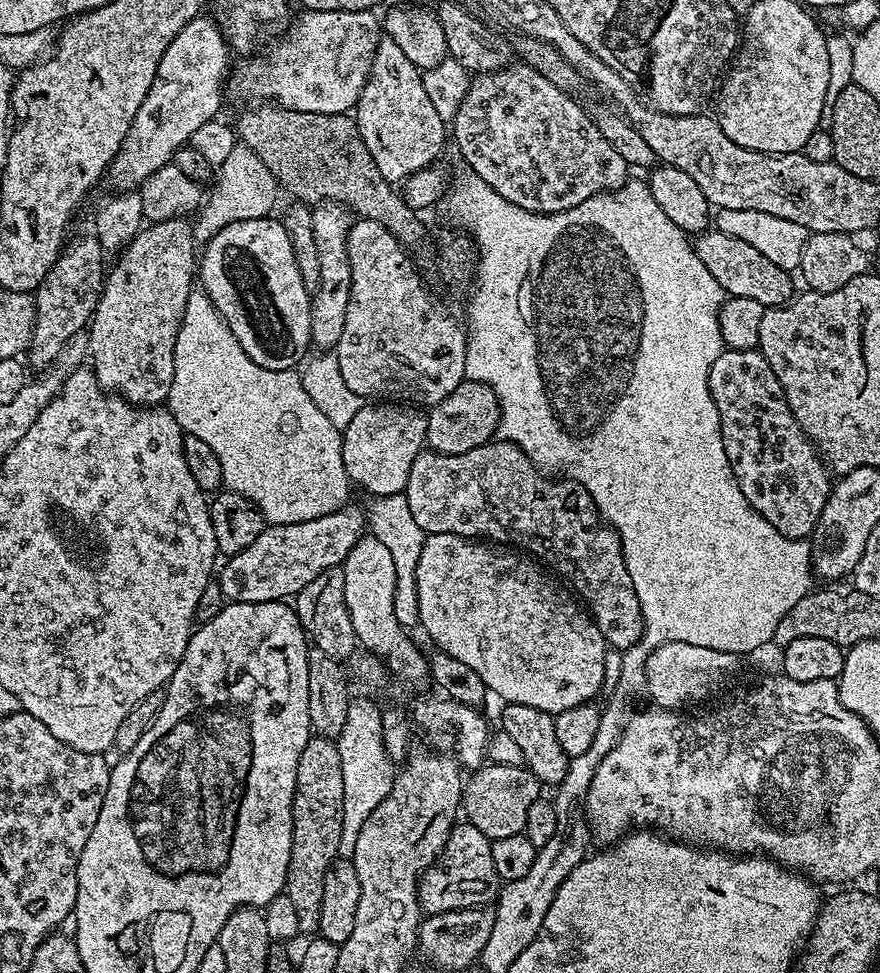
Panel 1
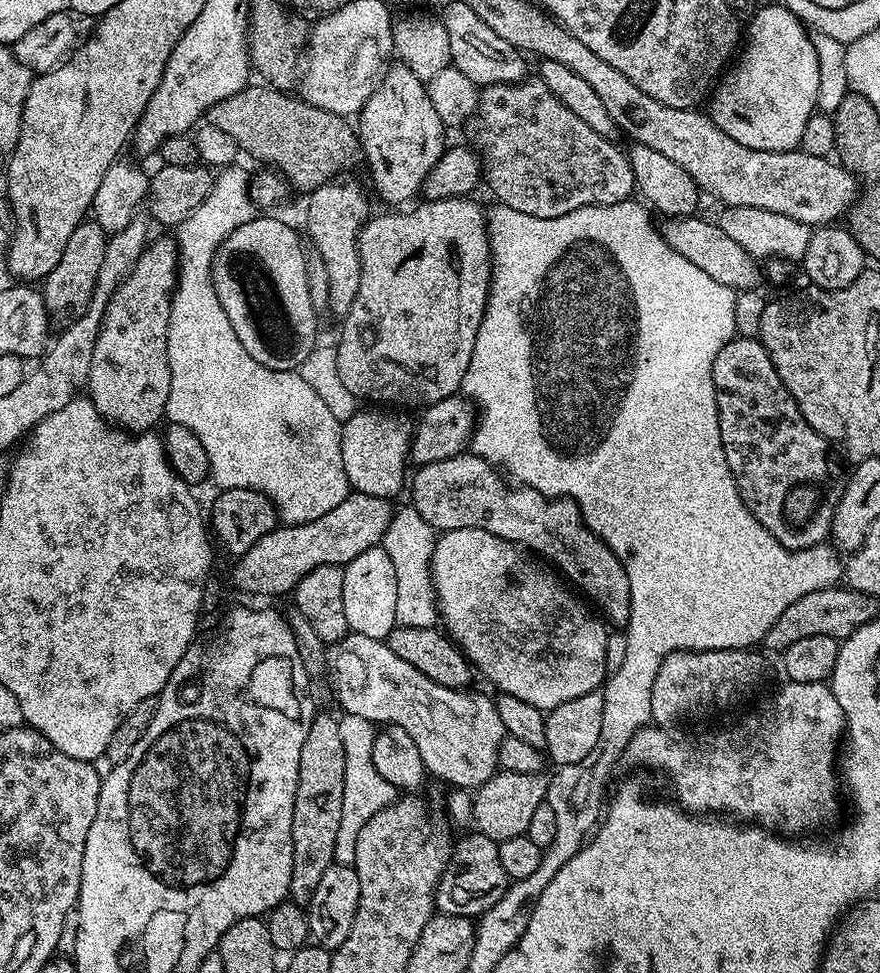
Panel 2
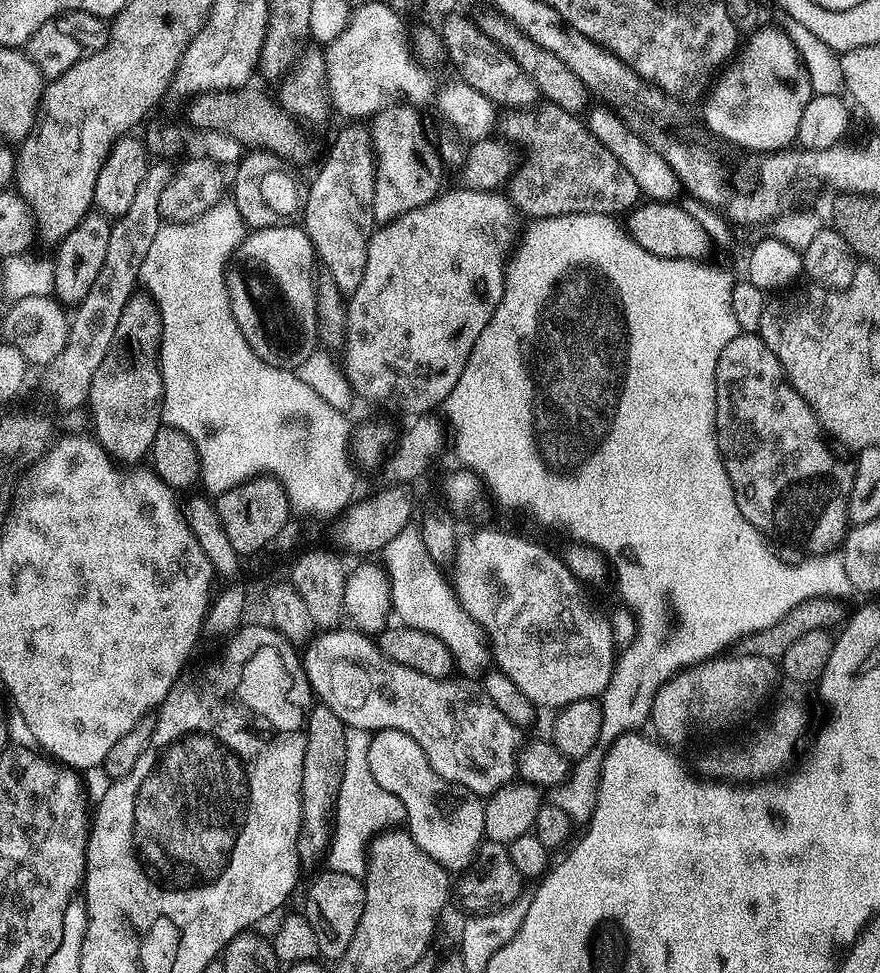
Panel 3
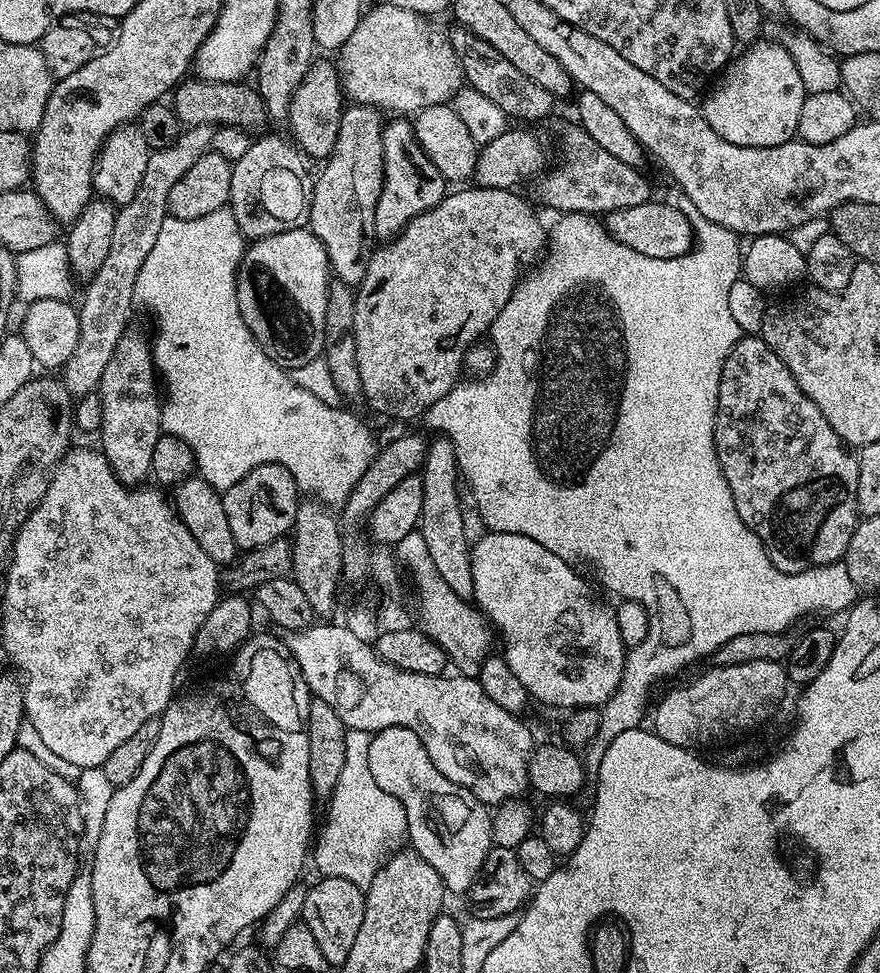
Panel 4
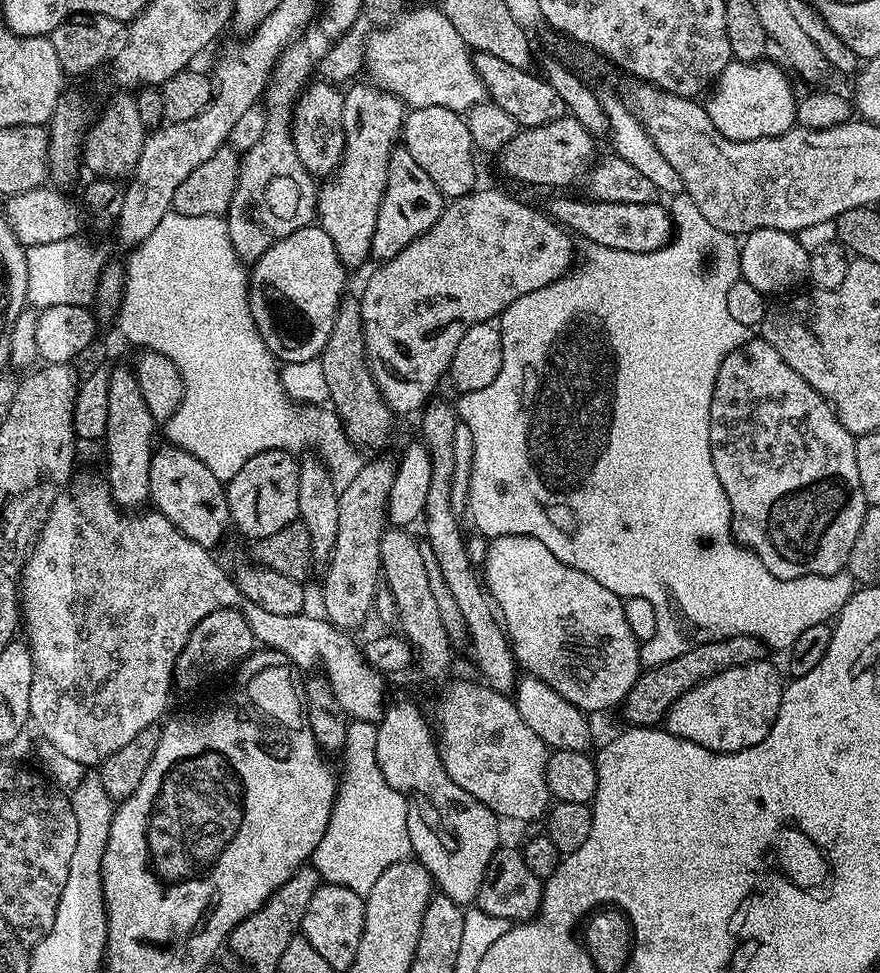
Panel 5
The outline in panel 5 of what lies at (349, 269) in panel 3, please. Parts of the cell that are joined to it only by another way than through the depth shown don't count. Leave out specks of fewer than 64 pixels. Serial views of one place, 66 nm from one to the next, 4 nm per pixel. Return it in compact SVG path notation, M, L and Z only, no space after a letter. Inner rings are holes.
M371 82L360 83L353 83L344 92L344 153L335 172L319 185L316 197L318 227L330 234L330 240L349 269L362 267L372 256L374 226L378 226L378 206L382 206L386 190L390 154L398 147L406 115L404 101L393 92Z

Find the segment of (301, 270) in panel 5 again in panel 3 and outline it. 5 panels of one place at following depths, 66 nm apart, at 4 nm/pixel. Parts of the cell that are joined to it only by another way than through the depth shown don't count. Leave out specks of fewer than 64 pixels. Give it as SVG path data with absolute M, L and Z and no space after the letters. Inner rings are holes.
M285 222L273 228L257 228L249 231L244 241L236 247L228 261L228 271L224 281L228 287L230 306L234 314L234 322L238 322L238 330L250 342L250 350L262 358L270 366L278 366L289 370L299 370L302 362L317 351L316 338L316 282L314 279L314 253L310 238L303 227L295 223Z

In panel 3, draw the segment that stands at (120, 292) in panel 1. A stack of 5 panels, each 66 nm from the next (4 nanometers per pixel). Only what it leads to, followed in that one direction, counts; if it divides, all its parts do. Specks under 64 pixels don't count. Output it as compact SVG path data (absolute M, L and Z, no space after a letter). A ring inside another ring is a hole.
M134 294L130 302L126 302L126 310L122 310L122 318L118 318L118 330L114 330L114 342L102 358L102 366L94 373L94 382L90 382L87 411L92 411L92 428L95 439L108 451L114 460L133 465L149 455L152 443L162 421L160 415L164 409L164 379L160 369L160 335L162 334L162 318L160 308L148 294Z

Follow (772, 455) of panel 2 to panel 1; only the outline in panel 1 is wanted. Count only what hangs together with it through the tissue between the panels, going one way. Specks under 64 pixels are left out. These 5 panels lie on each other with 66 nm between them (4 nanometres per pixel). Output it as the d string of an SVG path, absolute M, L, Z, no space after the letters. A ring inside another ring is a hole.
M728 348L721 351L708 371L708 389L720 415L720 433L726 458L742 494L748 499L748 505L784 536L792 540L811 537L828 501L833 481L828 480L830 472L825 461L818 455L812 441L804 435L800 423L794 418L768 359L756 348Z

